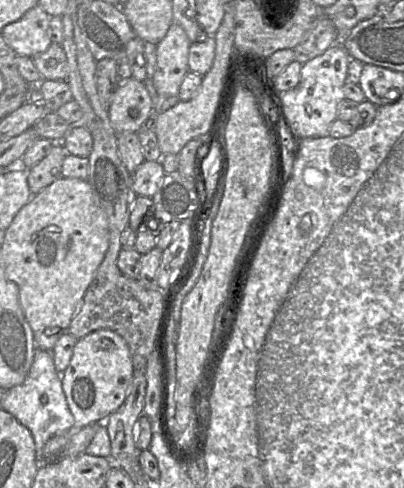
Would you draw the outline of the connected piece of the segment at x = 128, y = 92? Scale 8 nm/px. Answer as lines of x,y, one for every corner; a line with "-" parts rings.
130,77
118,85
108,106
112,128
117,134
136,132
153,114
153,102
143,82

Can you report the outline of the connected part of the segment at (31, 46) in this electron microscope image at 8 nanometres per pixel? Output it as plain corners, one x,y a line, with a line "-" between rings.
36,5
17,21
7,24
1,34
17,55
33,58
52,43
48,37
50,19
51,16

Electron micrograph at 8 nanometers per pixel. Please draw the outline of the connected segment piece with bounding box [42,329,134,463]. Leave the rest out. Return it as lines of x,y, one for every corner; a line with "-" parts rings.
98,329
78,339
70,363
61,374
62,388
74,417
74,426
46,442
42,463
52,463
62,457
69,440
83,427
104,423
123,404
130,389
133,372
128,344
118,333

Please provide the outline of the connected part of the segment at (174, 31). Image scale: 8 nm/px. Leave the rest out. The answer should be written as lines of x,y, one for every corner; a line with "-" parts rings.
176,23
171,24
165,37
157,44
157,62
152,81
161,97
178,96
183,78
190,71
190,45
186,32

